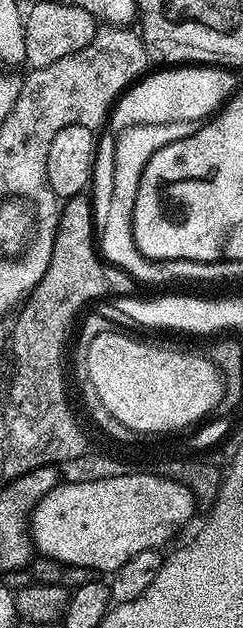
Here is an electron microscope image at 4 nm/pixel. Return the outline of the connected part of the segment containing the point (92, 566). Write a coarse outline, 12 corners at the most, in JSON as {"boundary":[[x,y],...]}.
{"boundary":[[153,473],[61,482],[31,511],[40,557],[95,574],[162,549],[194,494]]}

